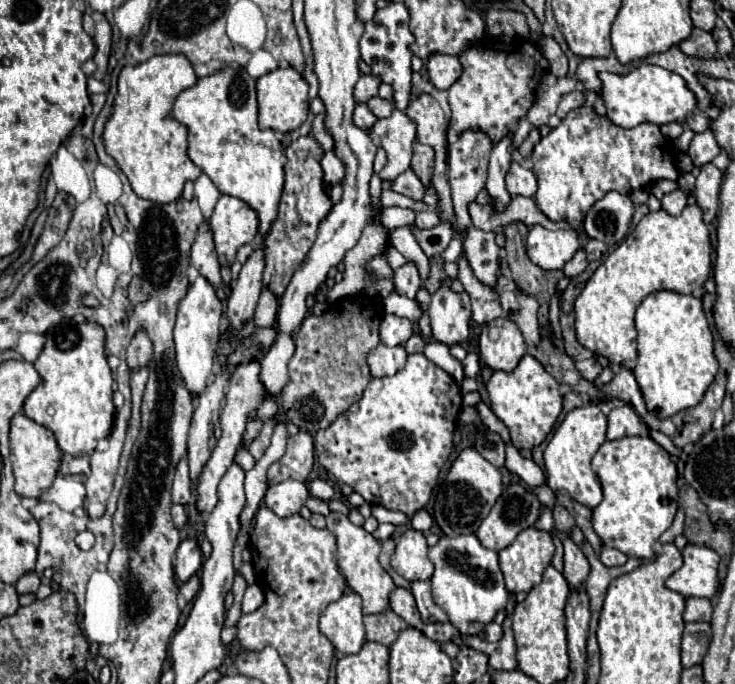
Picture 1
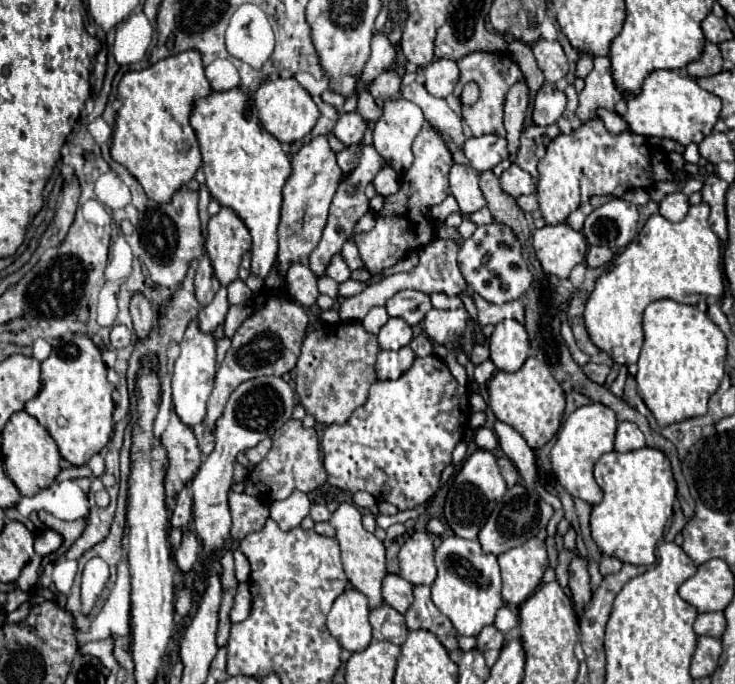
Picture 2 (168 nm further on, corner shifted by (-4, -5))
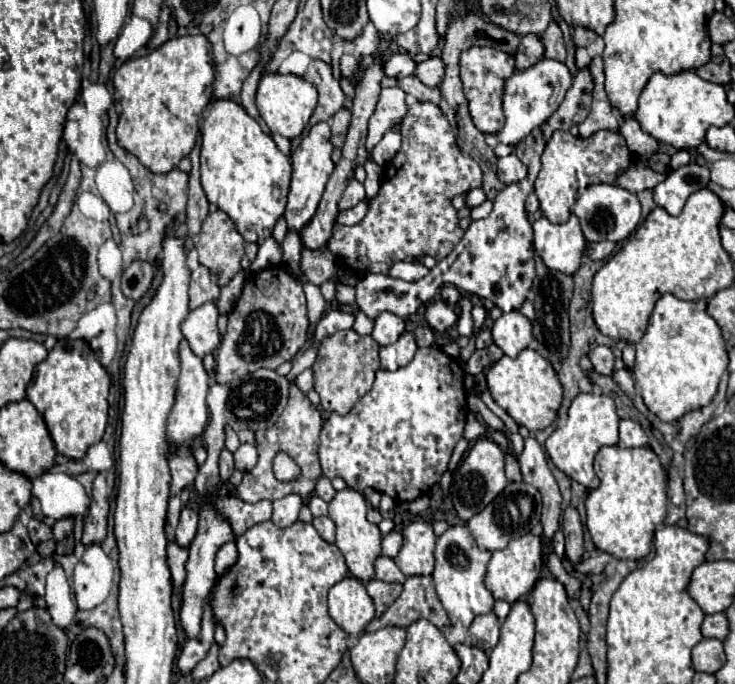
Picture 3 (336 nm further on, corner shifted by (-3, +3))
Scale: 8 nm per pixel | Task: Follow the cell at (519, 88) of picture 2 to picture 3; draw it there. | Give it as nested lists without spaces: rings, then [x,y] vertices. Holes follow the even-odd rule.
[[[526,35],[522,37],[522,43],[516,51],[516,71],[524,71],[540,61],[544,53],[544,47],[540,43],[538,35]]]

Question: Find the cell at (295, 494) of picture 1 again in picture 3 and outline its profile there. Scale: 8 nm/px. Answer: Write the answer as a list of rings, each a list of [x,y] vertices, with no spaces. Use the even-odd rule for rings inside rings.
[[[290,493],[282,499],[274,501],[274,513],[272,513],[272,521],[278,527],[290,527],[298,521],[298,513],[302,509],[302,497],[296,493]]]

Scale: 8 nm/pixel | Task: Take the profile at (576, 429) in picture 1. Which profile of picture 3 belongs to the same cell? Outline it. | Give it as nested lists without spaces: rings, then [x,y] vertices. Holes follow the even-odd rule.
[[[580,393],[576,401],[572,401],[568,409],[568,421],[564,427],[558,427],[548,439],[546,439],[546,451],[552,459],[552,463],[568,475],[572,481],[578,481],[588,491],[596,489],[600,485],[600,479],[596,477],[592,469],[594,455],[604,445],[616,445],[618,443],[618,415],[616,415],[616,403],[610,397],[604,395],[592,395],[592,393]]]

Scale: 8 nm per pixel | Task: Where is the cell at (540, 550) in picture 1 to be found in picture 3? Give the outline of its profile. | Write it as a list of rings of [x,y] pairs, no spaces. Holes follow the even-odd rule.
[[[528,533],[524,537],[510,541],[506,549],[492,553],[492,559],[488,563],[486,585],[492,591],[494,599],[504,599],[508,603],[514,603],[526,593],[530,593],[530,589],[540,577],[540,569],[542,569],[542,543],[540,543],[540,537]]]

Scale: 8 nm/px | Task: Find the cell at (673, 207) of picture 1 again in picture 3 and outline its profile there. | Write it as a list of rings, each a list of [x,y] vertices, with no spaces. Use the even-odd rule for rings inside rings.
[[[684,165],[654,187],[654,201],[670,215],[680,215],[686,199],[708,185],[708,167]]]

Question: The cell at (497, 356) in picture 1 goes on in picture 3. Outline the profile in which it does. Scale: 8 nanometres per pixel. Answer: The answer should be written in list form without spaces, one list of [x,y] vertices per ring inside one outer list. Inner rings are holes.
[[[520,311],[502,313],[492,327],[494,343],[508,357],[518,357],[522,349],[526,349],[532,341],[532,325]]]

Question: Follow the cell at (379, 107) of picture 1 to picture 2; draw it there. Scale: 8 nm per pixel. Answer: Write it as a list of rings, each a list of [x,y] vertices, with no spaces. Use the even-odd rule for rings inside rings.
[[[363,89],[359,93],[359,97],[357,97],[357,111],[367,121],[377,121],[381,117],[381,107],[375,105],[375,101],[373,101],[373,97],[371,97],[371,93],[367,89]]]

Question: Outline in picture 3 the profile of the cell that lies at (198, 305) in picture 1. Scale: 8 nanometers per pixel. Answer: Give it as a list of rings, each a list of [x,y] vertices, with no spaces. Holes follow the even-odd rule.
[[[182,339],[180,343],[180,375],[178,375],[178,385],[176,385],[176,401],[174,407],[168,415],[168,445],[178,447],[190,443],[194,437],[198,437],[206,423],[208,423],[208,405],[206,405],[206,393],[210,389],[210,377],[208,371],[204,369],[202,357],[194,355],[188,341]]]

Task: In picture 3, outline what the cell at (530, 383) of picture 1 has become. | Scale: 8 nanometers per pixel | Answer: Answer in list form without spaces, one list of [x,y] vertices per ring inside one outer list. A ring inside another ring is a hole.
[[[524,349],[516,359],[502,357],[488,369],[486,381],[492,399],[516,421],[516,425],[522,425],[534,433],[554,423],[562,403],[562,385],[550,361],[540,357],[534,349]]]

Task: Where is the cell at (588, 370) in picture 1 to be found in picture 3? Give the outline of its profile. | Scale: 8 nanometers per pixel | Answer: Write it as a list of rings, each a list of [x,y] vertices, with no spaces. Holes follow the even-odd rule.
[[[596,347],[588,353],[592,365],[594,365],[594,371],[600,373],[600,375],[612,375],[614,371],[614,355],[608,347]]]

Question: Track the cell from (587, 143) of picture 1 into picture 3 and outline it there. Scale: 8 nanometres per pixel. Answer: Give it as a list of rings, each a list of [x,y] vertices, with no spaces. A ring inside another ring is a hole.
[[[602,129],[584,139],[574,137],[568,131],[556,131],[546,143],[546,149],[542,153],[542,171],[534,185],[544,217],[552,223],[564,223],[570,217],[570,207],[576,201],[578,186],[581,190],[596,183],[614,185],[618,175],[624,173],[632,163],[634,155],[628,151],[626,141],[620,133]]]

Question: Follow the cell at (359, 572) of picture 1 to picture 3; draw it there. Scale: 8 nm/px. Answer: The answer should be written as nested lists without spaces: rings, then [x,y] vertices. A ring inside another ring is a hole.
[[[354,489],[338,491],[336,497],[330,501],[330,519],[336,523],[336,547],[346,557],[346,565],[350,573],[362,583],[374,579],[374,561],[382,555],[382,535],[376,525],[366,521],[366,511],[368,507],[362,493]]]

